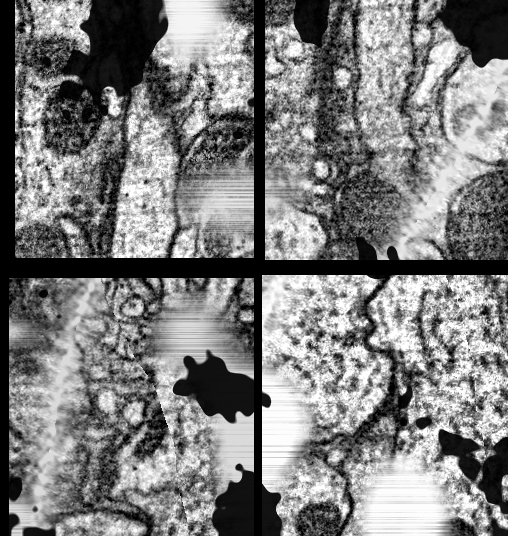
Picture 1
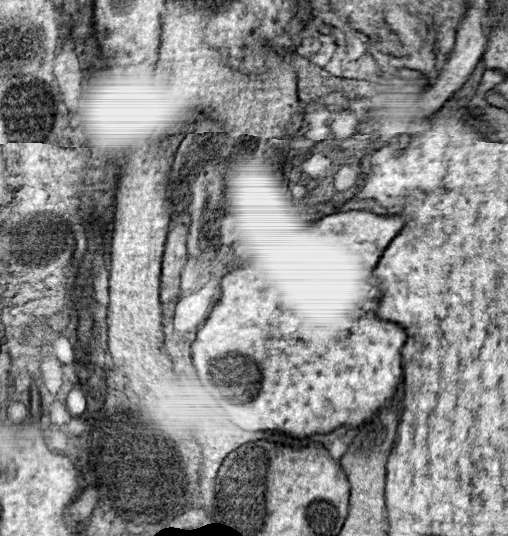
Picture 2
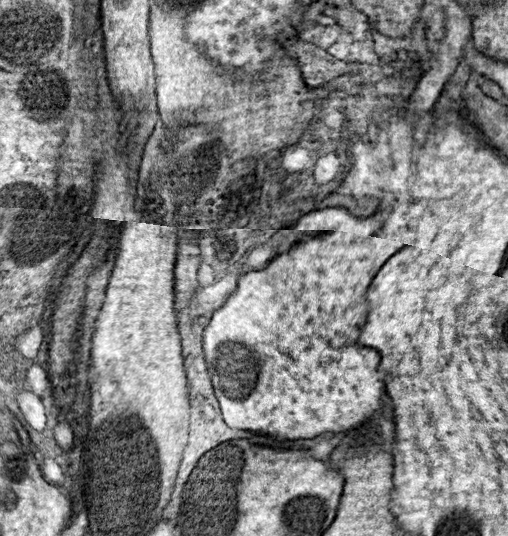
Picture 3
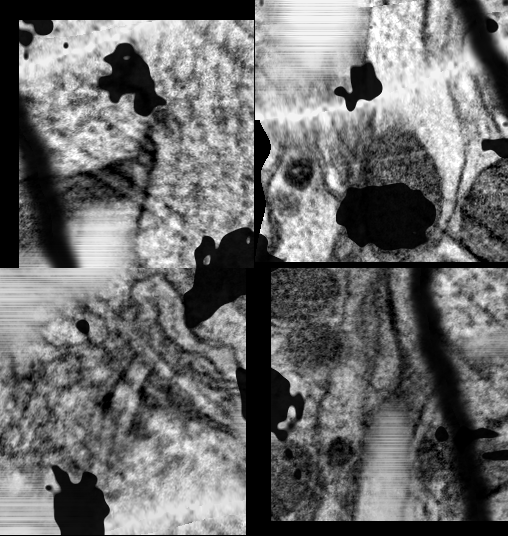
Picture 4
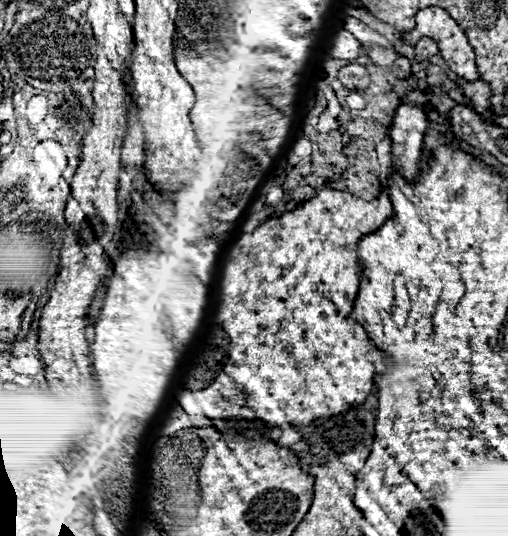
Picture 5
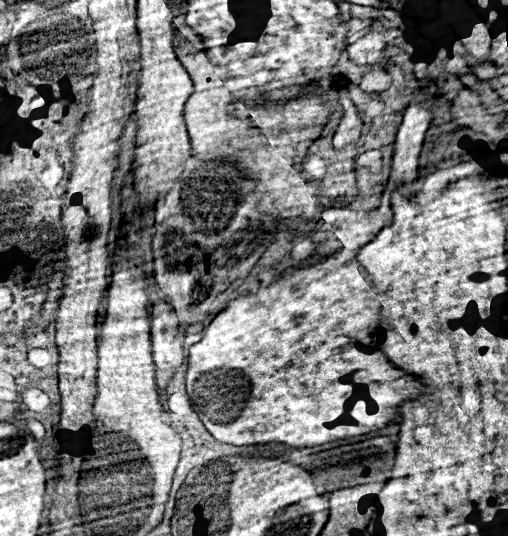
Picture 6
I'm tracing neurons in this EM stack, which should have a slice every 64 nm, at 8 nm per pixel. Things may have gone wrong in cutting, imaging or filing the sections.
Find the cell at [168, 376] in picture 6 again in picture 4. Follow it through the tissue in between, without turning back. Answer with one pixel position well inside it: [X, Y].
[441, 10]

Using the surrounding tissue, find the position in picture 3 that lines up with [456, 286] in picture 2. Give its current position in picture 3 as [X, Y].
[431, 304]

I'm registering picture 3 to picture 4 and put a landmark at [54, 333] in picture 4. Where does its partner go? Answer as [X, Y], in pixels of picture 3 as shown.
[343, 52]

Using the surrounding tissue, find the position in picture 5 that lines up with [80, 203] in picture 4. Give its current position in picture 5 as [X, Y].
[319, 449]

